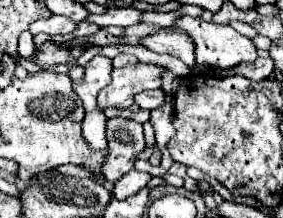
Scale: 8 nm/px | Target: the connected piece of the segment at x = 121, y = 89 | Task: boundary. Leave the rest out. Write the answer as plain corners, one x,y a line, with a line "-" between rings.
136,63
130,67
114,69
112,81
98,93
98,107
104,111
106,107
128,109
134,101
134,95
146,89
160,89
160,73
164,69
150,63

